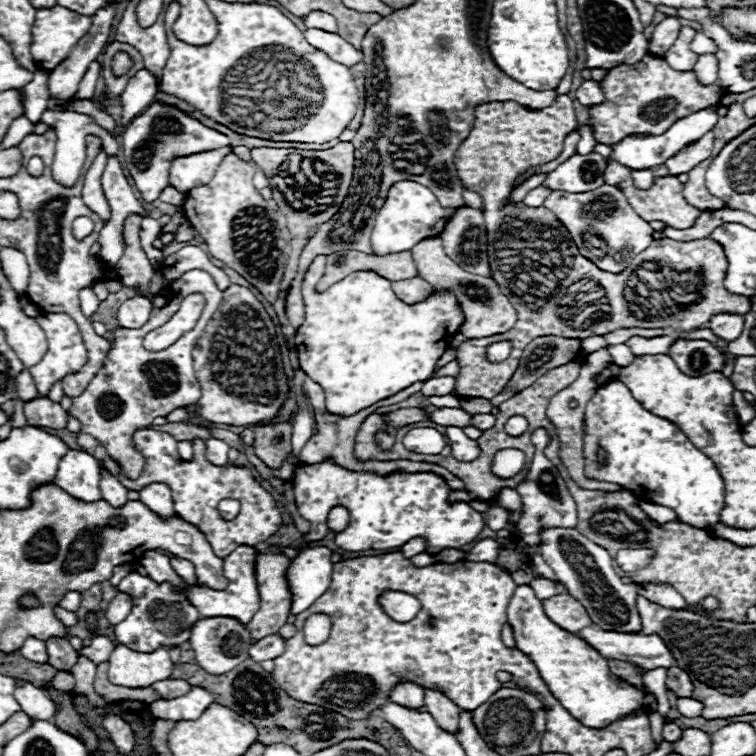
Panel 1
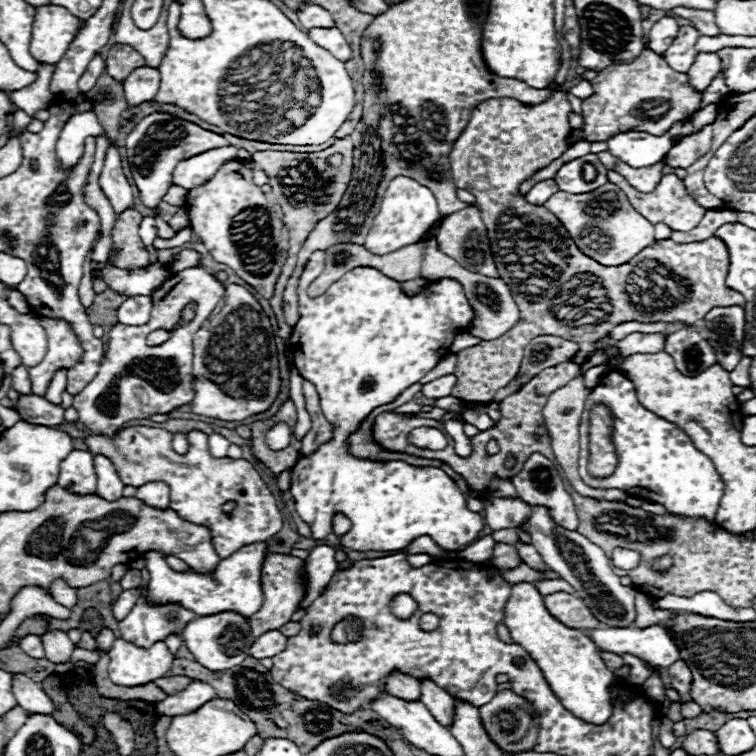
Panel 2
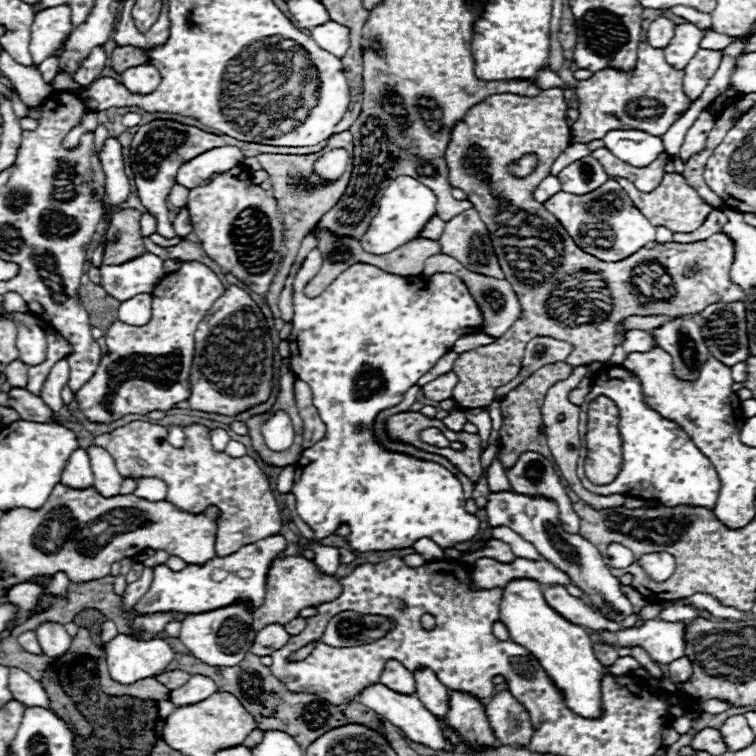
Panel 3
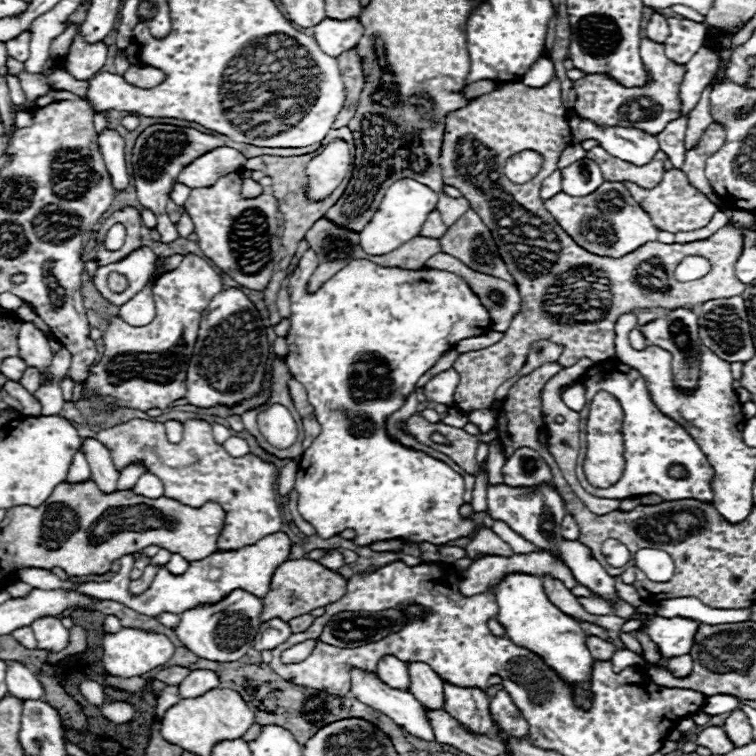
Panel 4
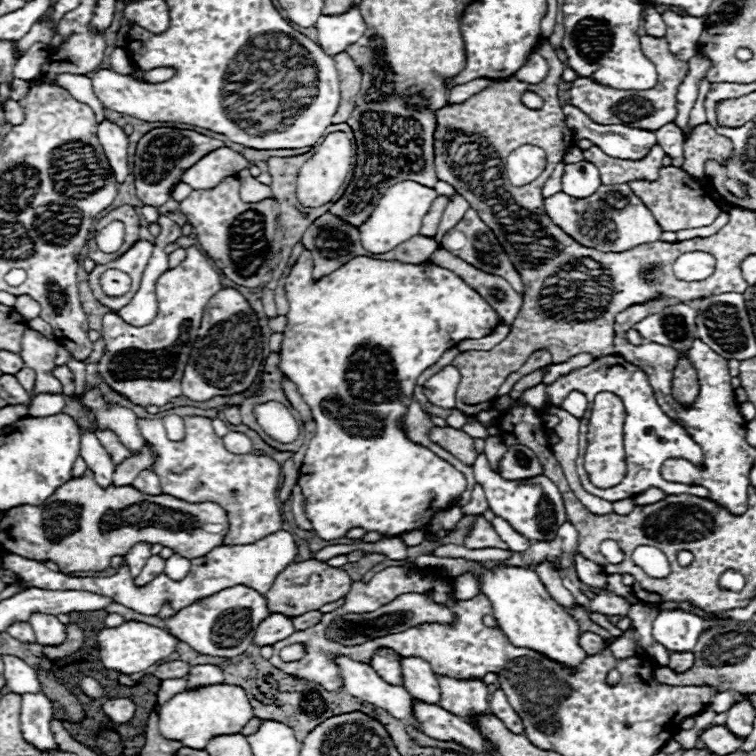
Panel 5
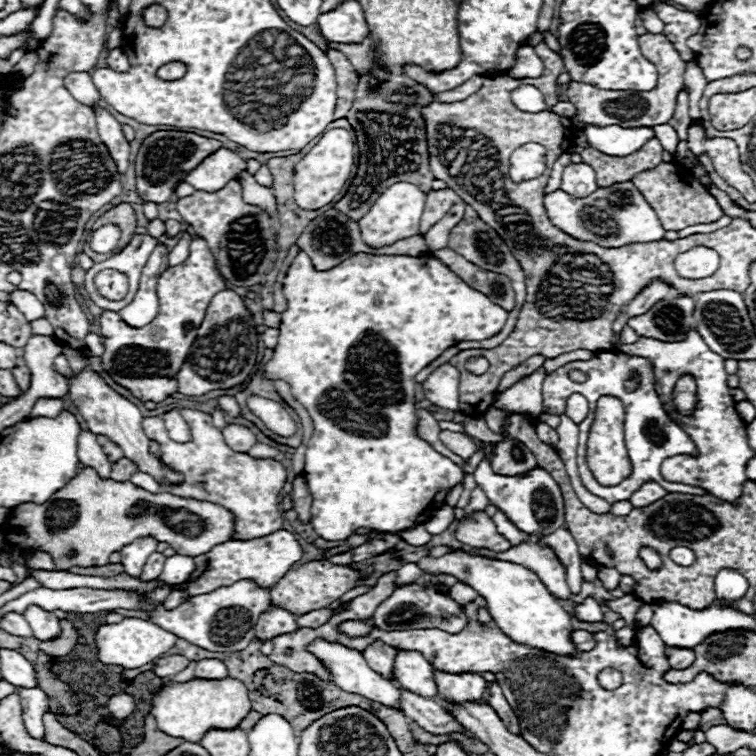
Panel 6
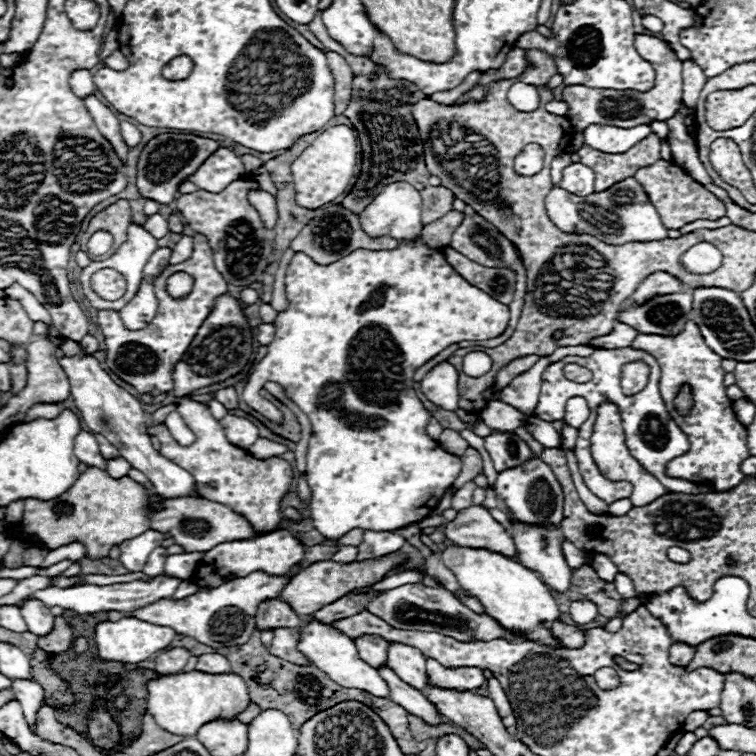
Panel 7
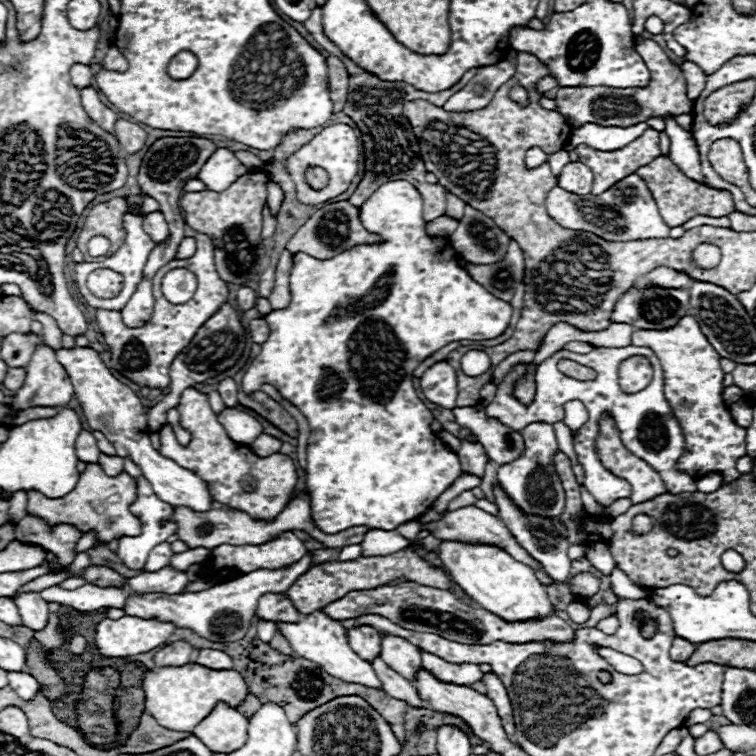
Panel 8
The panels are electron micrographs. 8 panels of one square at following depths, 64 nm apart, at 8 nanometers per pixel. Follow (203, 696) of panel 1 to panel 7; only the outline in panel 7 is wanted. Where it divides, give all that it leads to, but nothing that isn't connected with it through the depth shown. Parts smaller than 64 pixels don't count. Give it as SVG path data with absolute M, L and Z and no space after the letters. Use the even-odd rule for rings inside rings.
M202 654L198 658L196 670L202 670L202 672L230 672L230 662L222 654Z

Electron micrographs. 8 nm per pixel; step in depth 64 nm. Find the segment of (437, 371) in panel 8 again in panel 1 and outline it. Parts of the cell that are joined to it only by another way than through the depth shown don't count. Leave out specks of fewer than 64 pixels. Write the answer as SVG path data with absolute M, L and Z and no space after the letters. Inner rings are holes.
M442 376L442 378L424 380L422 394L424 396L446 396L452 390L454 390L454 378L452 376Z

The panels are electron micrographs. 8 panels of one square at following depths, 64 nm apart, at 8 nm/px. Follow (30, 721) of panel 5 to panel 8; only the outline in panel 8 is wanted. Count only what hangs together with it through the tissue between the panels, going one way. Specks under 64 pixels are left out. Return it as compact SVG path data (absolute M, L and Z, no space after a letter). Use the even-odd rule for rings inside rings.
M8 672L8 684L18 692L18 696L24 696L24 700L32 700L36 690L40 690L38 680L28 672Z

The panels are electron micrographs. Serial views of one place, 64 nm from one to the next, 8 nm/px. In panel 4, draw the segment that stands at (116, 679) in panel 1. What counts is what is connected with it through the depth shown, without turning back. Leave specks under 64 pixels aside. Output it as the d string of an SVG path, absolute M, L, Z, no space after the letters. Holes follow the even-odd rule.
M122 628L116 634L104 634L102 650L104 650L102 664L108 674L132 678L132 676L142 676L142 674L150 672L152 668L166 664L170 660L170 656L174 654L176 646L164 634L146 632L146 630L138 630L138 628Z

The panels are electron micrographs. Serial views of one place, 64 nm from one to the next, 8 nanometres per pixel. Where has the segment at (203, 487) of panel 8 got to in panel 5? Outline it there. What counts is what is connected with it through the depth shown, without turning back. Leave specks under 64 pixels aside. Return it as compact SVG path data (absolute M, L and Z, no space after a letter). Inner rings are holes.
M88 388L84 396L78 398L78 402L94 412L96 430L112 430L130 452L134 454L142 452L146 440L142 440L138 428L138 416L130 408L106 402L104 394L98 388Z

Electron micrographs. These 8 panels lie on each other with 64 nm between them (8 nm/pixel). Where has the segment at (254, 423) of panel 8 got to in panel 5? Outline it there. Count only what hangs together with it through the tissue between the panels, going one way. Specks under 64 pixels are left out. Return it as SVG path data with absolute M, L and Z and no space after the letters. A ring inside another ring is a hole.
M232 430L232 432L228 432L224 436L224 444L234 454L248 454L248 452L252 452L252 440L246 434L236 432L236 430Z

